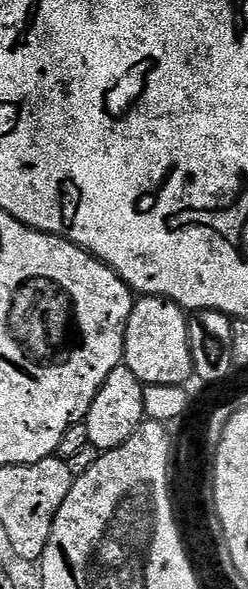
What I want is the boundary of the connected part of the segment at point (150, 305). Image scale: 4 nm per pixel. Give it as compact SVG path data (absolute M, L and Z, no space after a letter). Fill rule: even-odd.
M143 296L134 303L125 331L124 367L141 379L142 384L188 385L194 379L189 316L174 300Z

